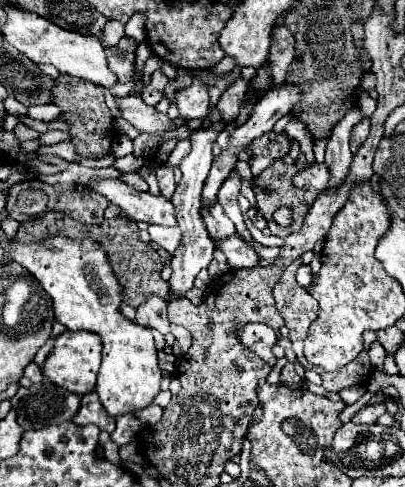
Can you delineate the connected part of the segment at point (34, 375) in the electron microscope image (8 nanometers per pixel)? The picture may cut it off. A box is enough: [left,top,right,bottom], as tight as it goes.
[18,364,44,388]

